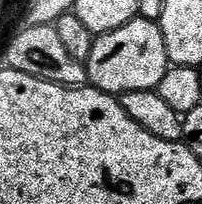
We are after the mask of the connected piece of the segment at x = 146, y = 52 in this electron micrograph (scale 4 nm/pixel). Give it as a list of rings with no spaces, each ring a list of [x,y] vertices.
[[[136,17],[129,21],[129,25],[121,25],[121,29],[113,33],[98,36],[93,45],[93,53],[89,53],[89,61],[85,66],[90,86],[106,95],[118,97],[134,91],[156,90],[169,66],[165,37],[158,22]]]

